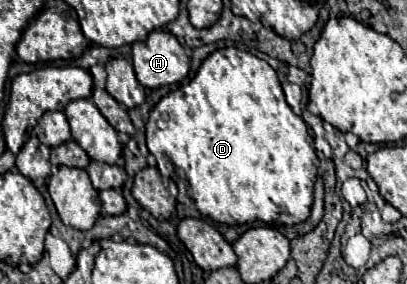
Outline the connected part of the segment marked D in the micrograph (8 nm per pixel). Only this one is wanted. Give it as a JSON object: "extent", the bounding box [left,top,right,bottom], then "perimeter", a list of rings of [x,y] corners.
{"extent":[147,48,319,226],"perimeter":[[[237,48],[215,50],[213,54],[209,54],[203,60],[203,64],[197,70],[193,80],[189,80],[187,84],[181,84],[177,90],[163,96],[157,102],[157,106],[151,110],[151,116],[147,120],[147,148],[157,158],[157,168],[161,170],[161,174],[171,178],[177,184],[177,188],[179,188],[177,200],[181,204],[185,204],[185,206],[197,208],[201,214],[209,216],[215,222],[235,226],[235,224],[251,224],[255,220],[261,220],[261,222],[271,224],[271,226],[283,226],[283,224],[293,226],[293,224],[305,222],[309,218],[309,214],[311,214],[313,184],[315,184],[317,166],[319,166],[319,158],[317,158],[315,146],[313,146],[313,136],[311,136],[307,124],[303,122],[303,118],[297,116],[289,108],[289,104],[285,102],[285,94],[281,90],[281,82],[277,78],[277,72],[265,60],[261,60],[261,58],[257,58],[257,56],[249,54],[249,52],[243,52],[243,50],[237,50]]]}

